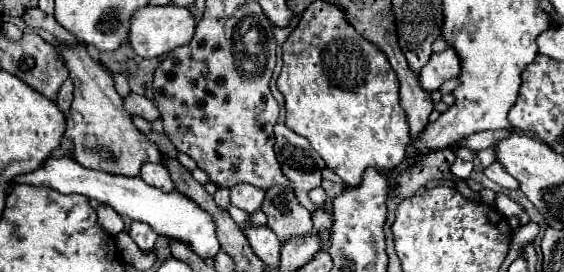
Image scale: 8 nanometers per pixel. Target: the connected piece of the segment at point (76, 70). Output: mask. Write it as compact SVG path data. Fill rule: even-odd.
M86 46L58 48L74 82L74 102L70 112L66 114L64 134L74 144L74 158L92 170L122 176L140 176L142 164L160 162L162 158L158 146L142 132L138 132L138 128L132 124L130 114L122 106L122 96L118 96L118 92L114 90L112 76L96 60L90 58Z

